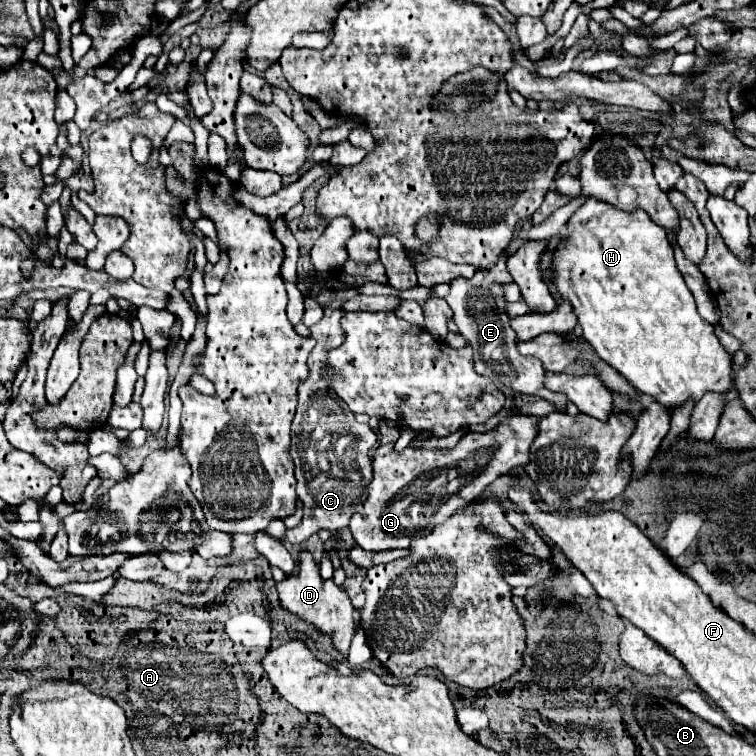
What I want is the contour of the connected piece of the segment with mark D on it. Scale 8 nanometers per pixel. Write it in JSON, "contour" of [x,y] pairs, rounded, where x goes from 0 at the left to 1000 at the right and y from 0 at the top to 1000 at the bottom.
{"contour":[[[406,726],[396,729],[396,758],[377,761],[377,766],[366,771],[366,782],[369,782],[369,795],[380,808],[414,824],[427,837],[435,837],[446,858],[451,858],[451,864],[459,866],[464,843],[470,837],[470,803],[464,800],[462,787],[448,774],[443,774],[440,766],[427,766],[422,761],[422,747],[414,739],[411,729]]]}

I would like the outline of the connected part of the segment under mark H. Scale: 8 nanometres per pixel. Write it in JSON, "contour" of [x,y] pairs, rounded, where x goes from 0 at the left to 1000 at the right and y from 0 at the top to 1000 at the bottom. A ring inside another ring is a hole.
{"contour":[[[774,261],[774,269],[750,292],[750,311],[731,332],[726,366],[739,390],[758,403],[771,448],[843,517],[893,541],[911,525],[925,530],[935,517],[959,520],[967,515],[967,472],[946,446],[943,430],[922,414],[919,393],[893,348],[890,327],[882,319],[880,306],[848,276],[827,282],[800,266]]]}

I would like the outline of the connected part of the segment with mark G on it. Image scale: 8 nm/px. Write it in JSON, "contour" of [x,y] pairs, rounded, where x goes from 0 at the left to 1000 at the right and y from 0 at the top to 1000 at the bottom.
{"contour":[[[676,546],[663,552],[660,562],[644,573],[618,573],[610,583],[594,597],[567,597],[567,594],[533,594],[530,599],[515,599],[493,607],[493,636],[488,639],[488,657],[480,668],[480,676],[472,684],[464,684],[462,700],[475,724],[485,729],[515,729],[515,726],[541,726],[544,710],[565,708],[575,694],[591,689],[604,673],[618,671],[626,660],[636,657],[647,639],[663,626],[673,626],[679,618],[692,618],[700,610],[702,583],[713,575],[713,552]]]}

